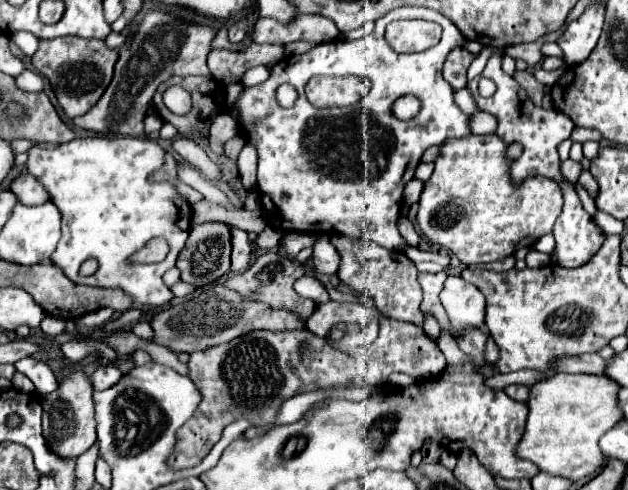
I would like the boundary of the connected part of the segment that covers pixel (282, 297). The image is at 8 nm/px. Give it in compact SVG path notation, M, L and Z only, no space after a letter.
M267 253L263 257L257 257L255 263L241 275L231 275L229 281L225 281L225 287L235 289L237 293L243 293L245 297L251 299L259 299L265 301L267 305L271 305L273 309L289 309L299 313L303 319L307 319L313 311L315 311L315 303L311 299L303 299L295 293L293 283L301 277L299 267L295 267L287 257L279 257L277 253Z

